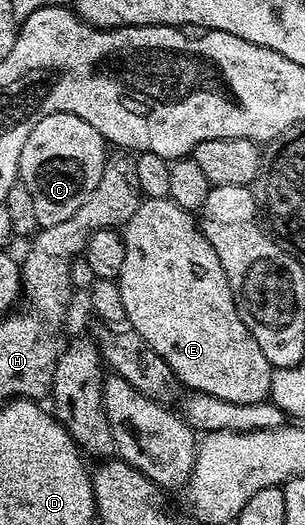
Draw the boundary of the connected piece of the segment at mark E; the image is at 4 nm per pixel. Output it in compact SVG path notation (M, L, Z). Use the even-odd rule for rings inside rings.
M145 198L125 224L123 235L125 253L119 285L128 327L137 331L146 344L166 360L174 377L180 383L182 380L186 389L215 394L215 398L236 404L269 400L274 367L267 362L267 354L259 350L259 342L255 342L243 318L239 318L223 262L219 262L215 246L202 234L198 217L180 208L174 200Z

